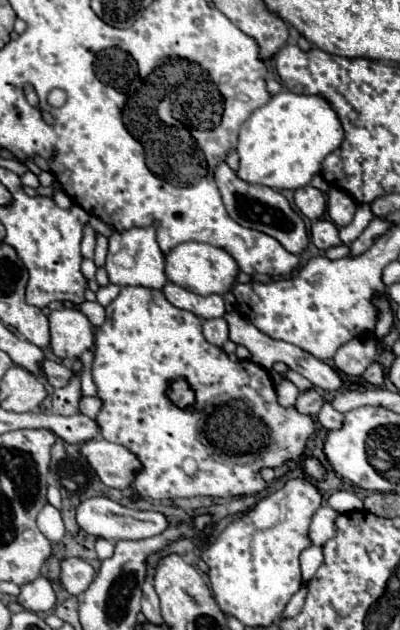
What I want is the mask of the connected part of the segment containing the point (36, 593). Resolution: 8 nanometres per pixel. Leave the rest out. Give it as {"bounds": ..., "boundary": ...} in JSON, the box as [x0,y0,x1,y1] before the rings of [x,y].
{"bounds":[19,576,57,612],"boundary":[[[39,576],[37,580],[25,584],[19,594],[19,604],[31,612],[51,612],[57,604],[57,596],[49,578]]]}

